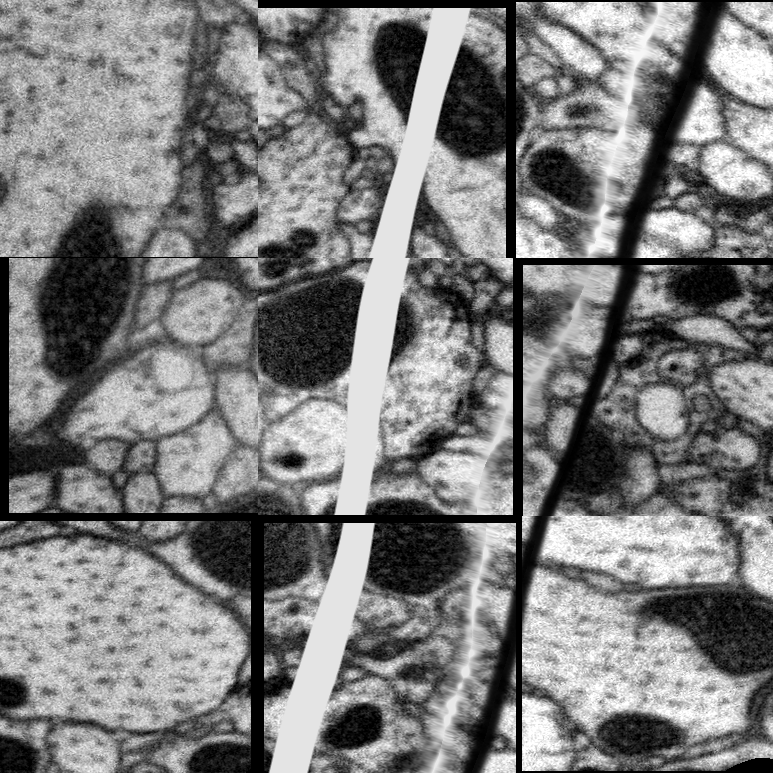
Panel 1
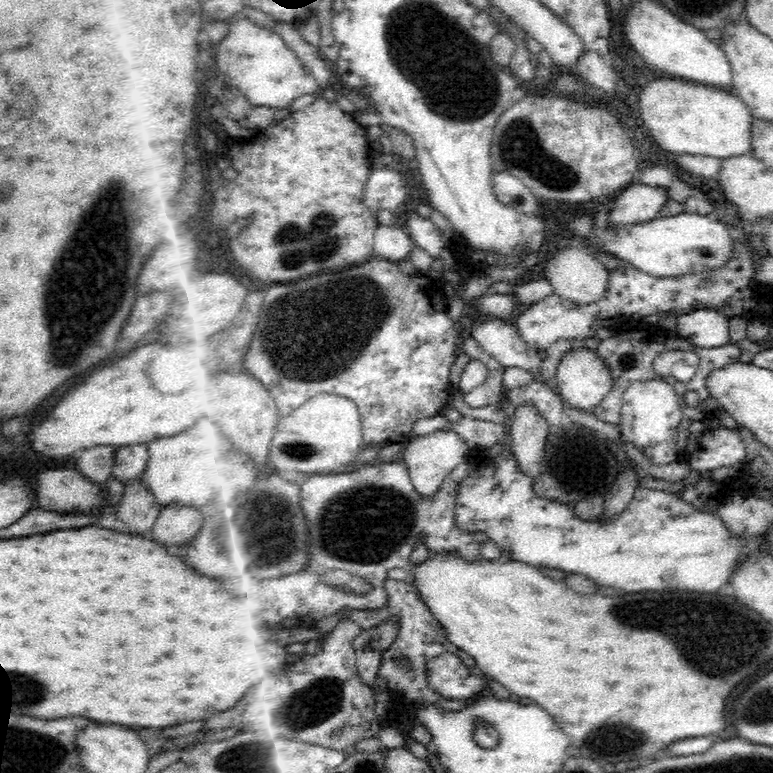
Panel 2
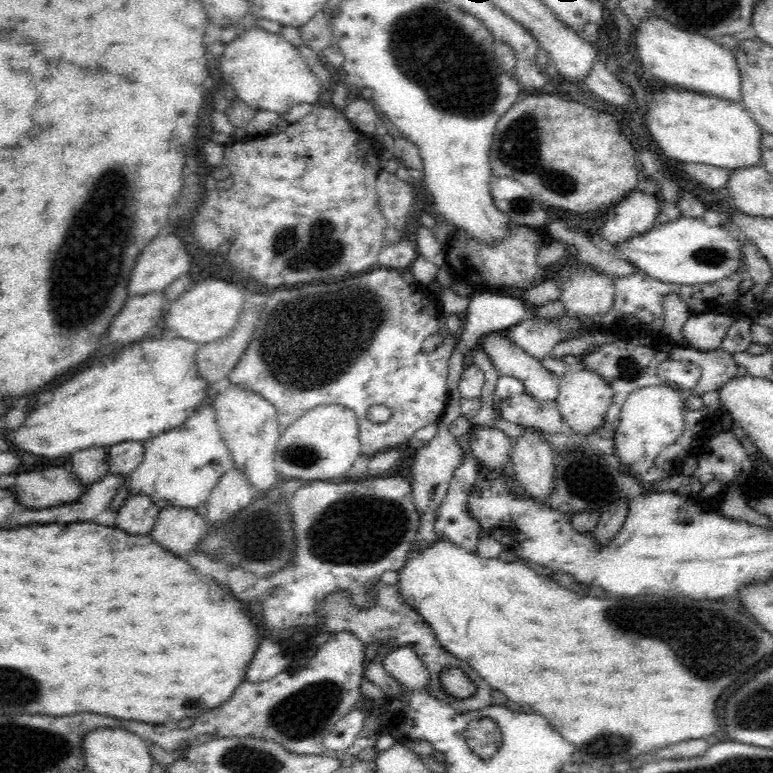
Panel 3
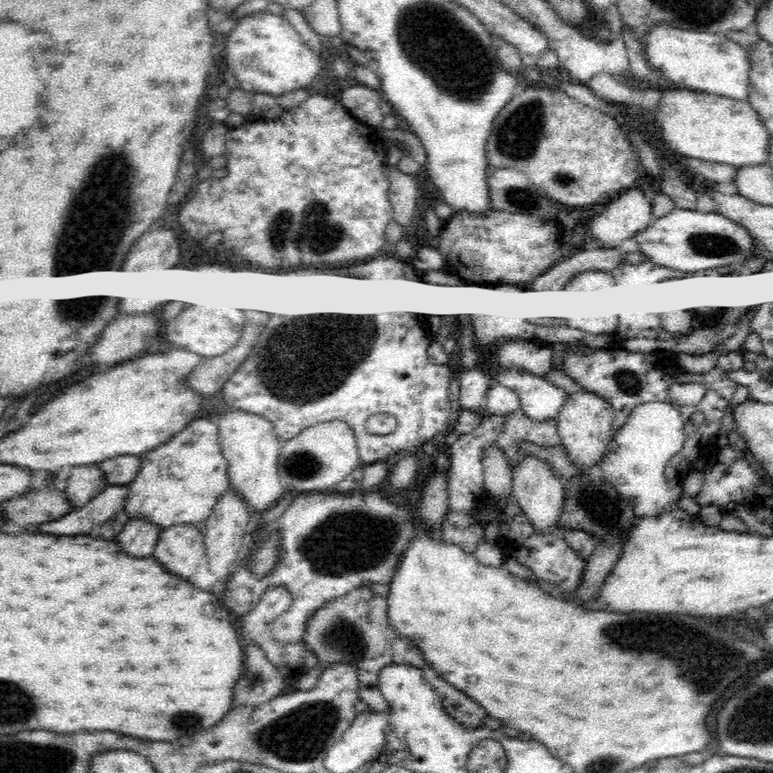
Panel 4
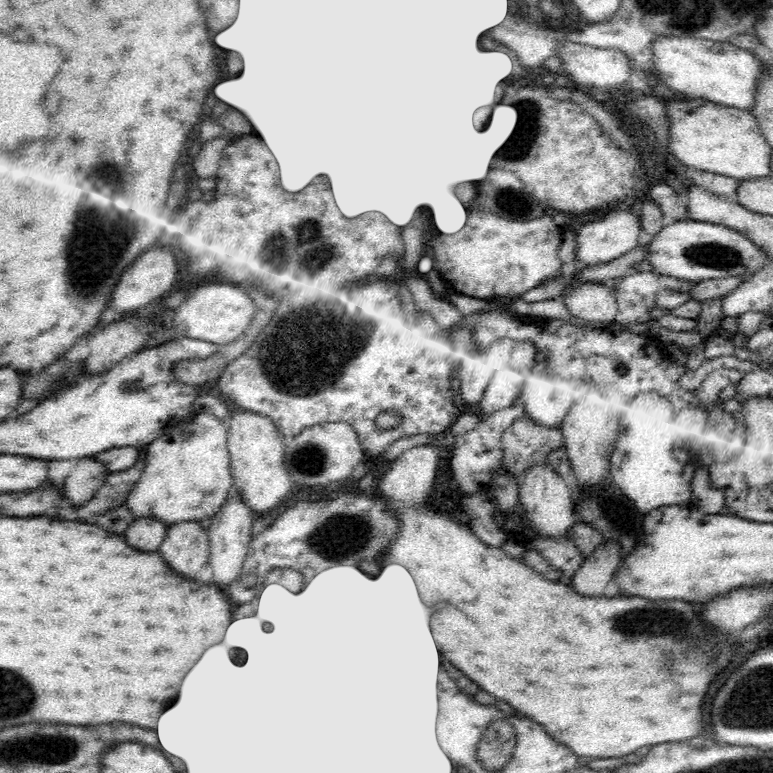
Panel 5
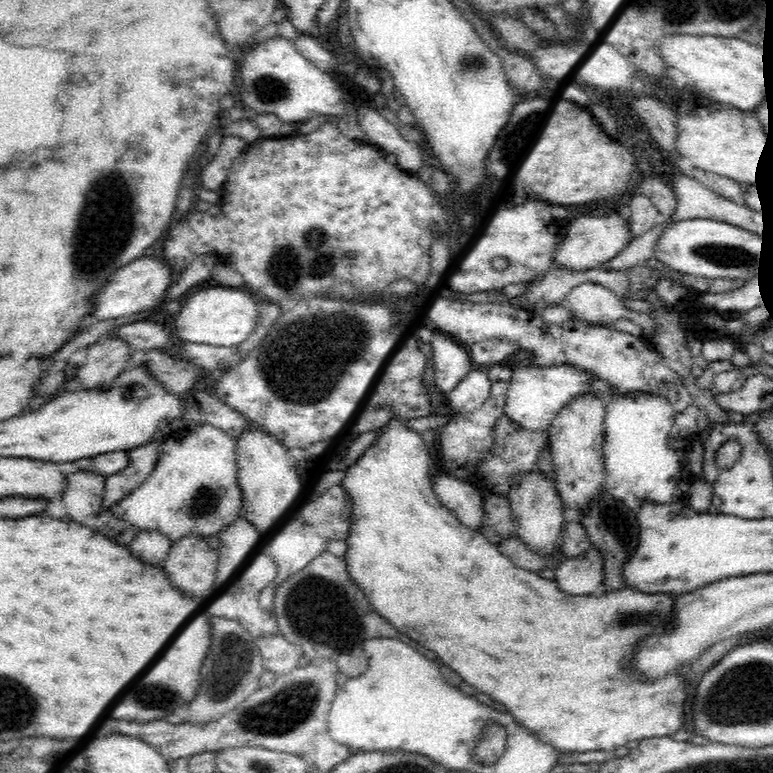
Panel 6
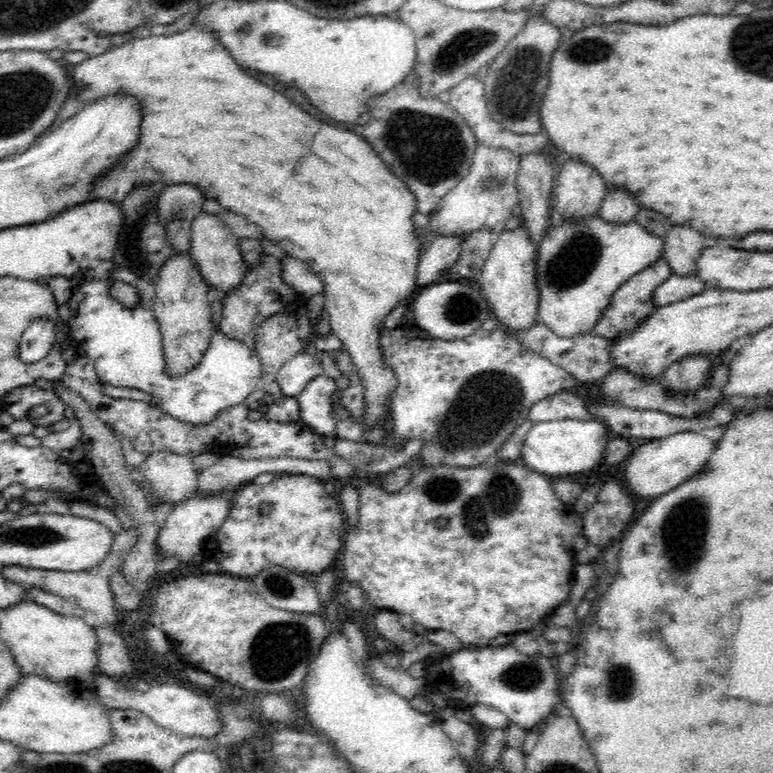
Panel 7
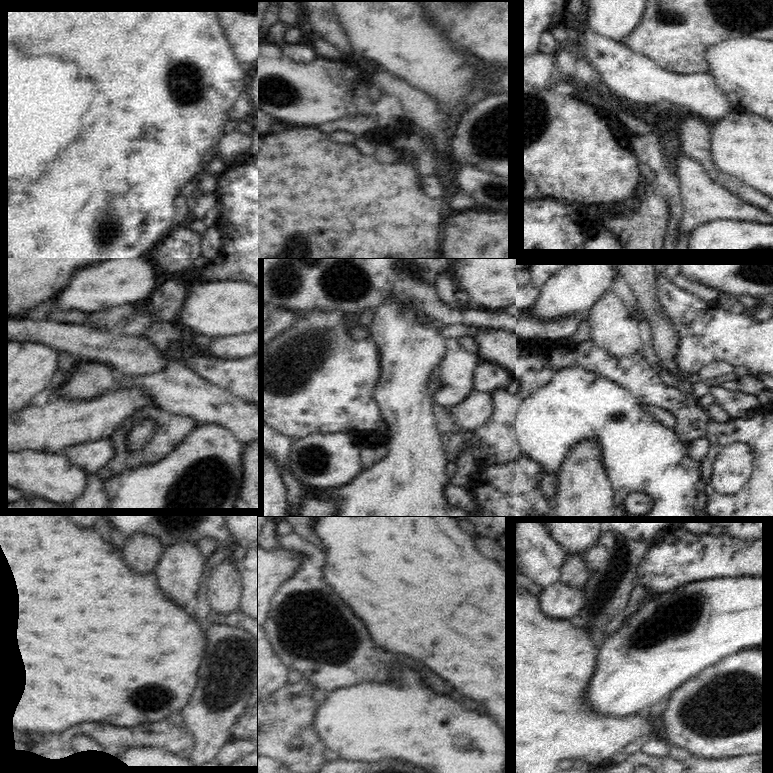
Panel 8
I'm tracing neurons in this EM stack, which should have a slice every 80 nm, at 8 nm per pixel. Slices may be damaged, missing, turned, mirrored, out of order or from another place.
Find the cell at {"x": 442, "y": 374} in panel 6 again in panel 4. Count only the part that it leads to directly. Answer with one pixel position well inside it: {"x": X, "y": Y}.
{"x": 474, "y": 384}

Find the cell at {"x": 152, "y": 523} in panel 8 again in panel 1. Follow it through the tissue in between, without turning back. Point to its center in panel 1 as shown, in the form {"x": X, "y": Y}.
{"x": 188, "y": 464}

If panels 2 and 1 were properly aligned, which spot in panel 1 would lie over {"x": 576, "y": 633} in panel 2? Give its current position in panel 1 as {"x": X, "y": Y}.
{"x": 586, "y": 627}

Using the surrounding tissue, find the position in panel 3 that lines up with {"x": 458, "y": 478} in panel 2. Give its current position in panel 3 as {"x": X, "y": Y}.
{"x": 459, "y": 483}

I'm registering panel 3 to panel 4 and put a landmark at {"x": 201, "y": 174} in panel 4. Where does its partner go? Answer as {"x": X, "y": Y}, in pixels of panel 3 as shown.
{"x": 202, "y": 190}

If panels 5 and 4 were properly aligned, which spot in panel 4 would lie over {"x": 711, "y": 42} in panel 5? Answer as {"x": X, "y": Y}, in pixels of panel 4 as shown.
{"x": 717, "y": 39}

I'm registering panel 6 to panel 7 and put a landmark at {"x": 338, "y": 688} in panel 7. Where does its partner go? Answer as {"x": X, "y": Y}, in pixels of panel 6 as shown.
{"x": 467, "y": 97}

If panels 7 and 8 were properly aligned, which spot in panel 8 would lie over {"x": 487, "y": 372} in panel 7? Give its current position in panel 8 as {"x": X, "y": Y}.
{"x": 291, "y": 394}

